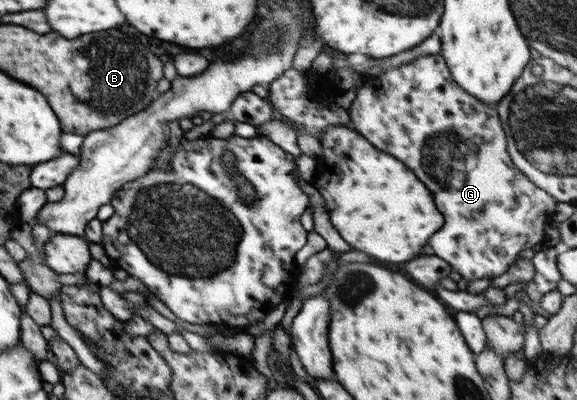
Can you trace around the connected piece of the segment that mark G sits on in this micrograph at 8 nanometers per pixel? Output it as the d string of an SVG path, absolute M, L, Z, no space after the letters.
M429 55L427 57L419 57L407 65L401 65L397 69L386 71L375 79L371 79L369 85L362 85L356 92L356 97L352 102L352 106L348 109L349 117L354 129L359 132L365 139L368 139L376 148L381 151L397 157L399 161L403 161L421 181L423 185L427 185L427 189L431 189L437 209L443 213L445 217L445 225L443 229L439 229L439 233L435 233L435 237L431 237L431 247L435 249L435 255L441 257L449 263L450 267L461 274L463 279L467 281L477 281L477 279L485 279L485 277L495 278L503 275L507 270L514 268L516 261L520 259L519 253L525 249L531 249L534 245L542 244L547 239L545 227L552 221L554 213L557 209L557 201L546 193L543 189L534 185L514 164L507 147L507 134L505 134L501 125L500 115L498 114L498 104L487 104L479 98L467 93L461 88L445 63L444 57L437 55Z

